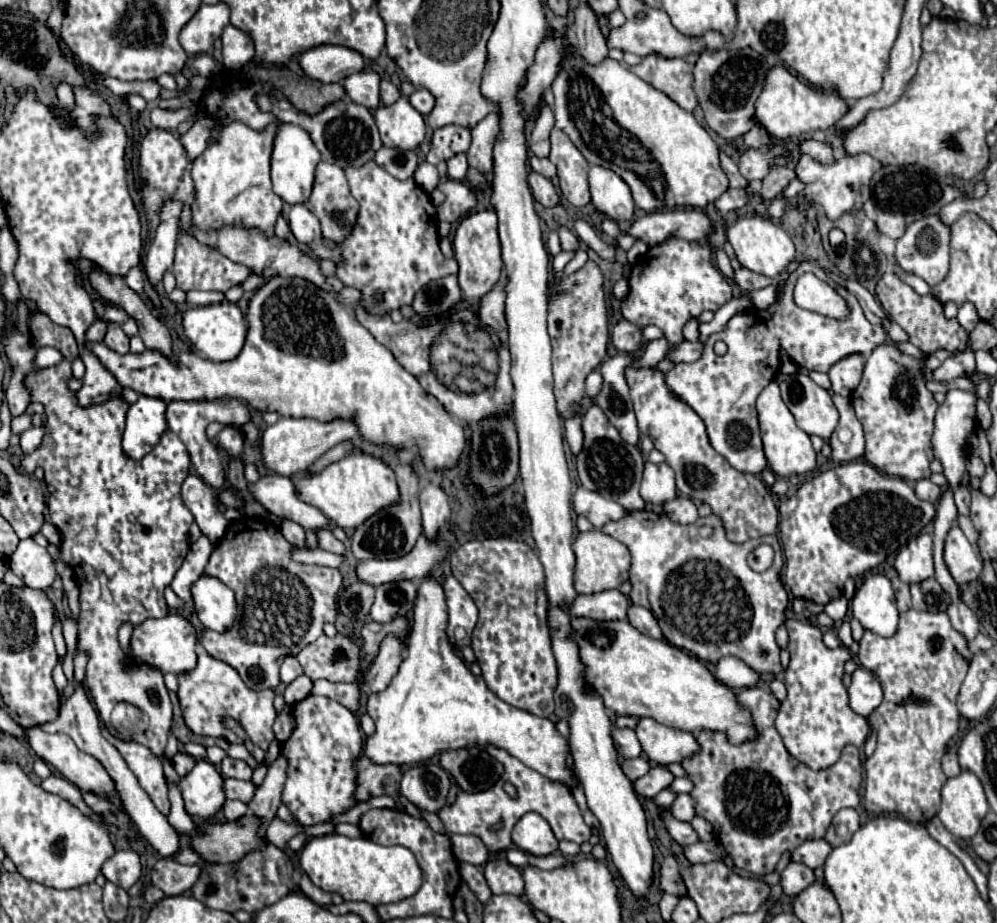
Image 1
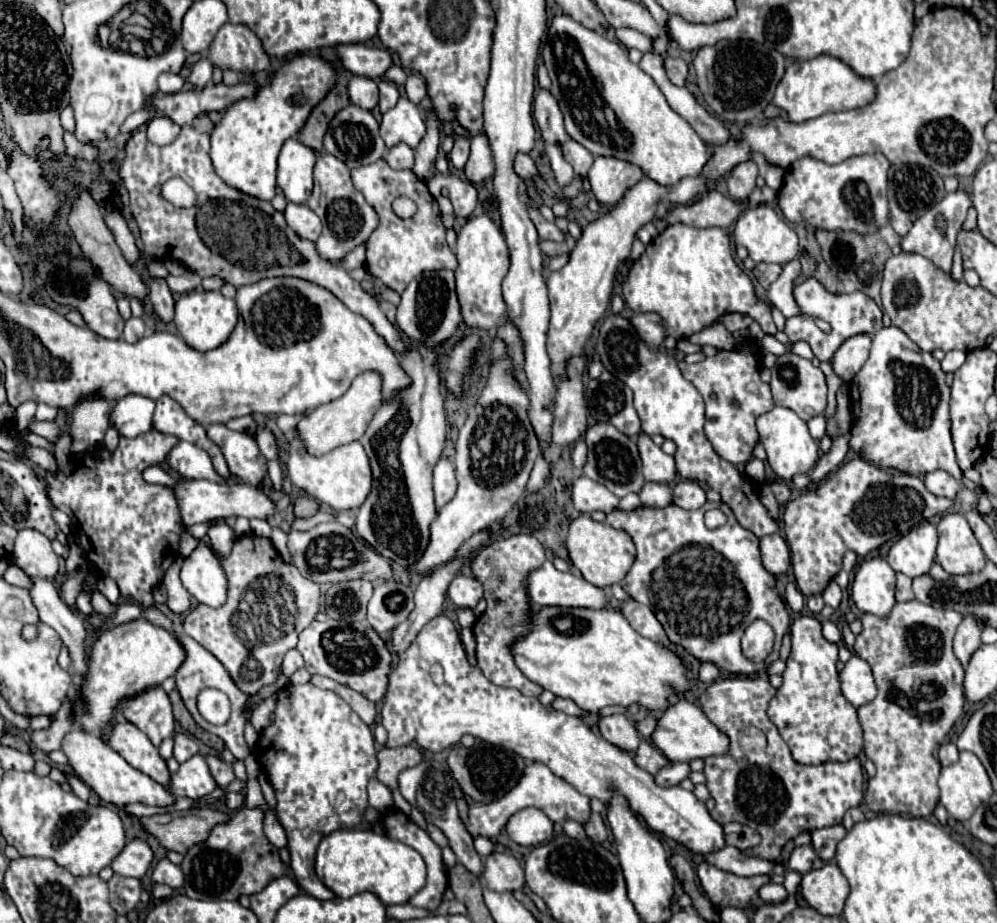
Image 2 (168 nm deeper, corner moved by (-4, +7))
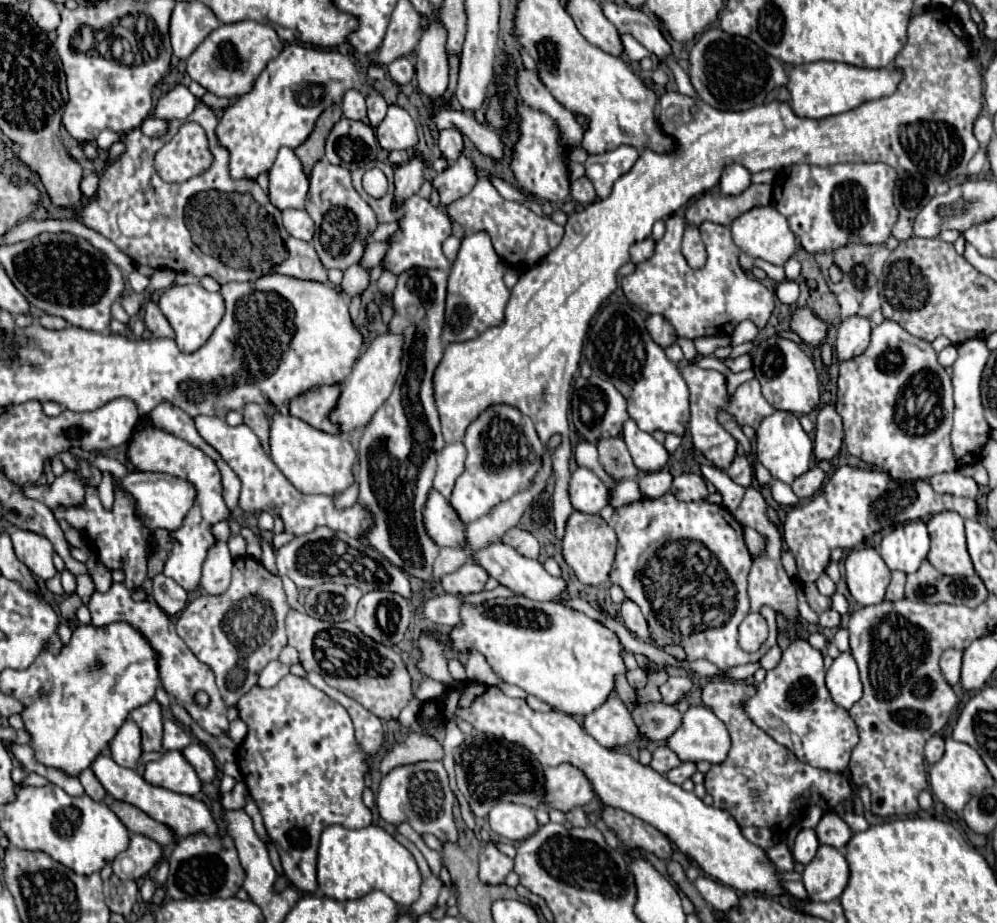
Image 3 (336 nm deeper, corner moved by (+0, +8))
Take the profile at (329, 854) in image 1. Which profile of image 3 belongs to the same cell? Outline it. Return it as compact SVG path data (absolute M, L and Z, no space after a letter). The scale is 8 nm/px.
M327 826L319 844L317 882L319 892L335 900L353 900L371 890L381 890L397 904L409 906L419 898L423 876L413 854L383 828L367 826L361 830L349 830L343 826Z

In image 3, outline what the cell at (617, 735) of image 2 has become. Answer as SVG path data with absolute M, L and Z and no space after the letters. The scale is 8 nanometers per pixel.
M617 692L611 694L611 698L603 706L587 714L583 726L587 734L591 734L605 748L633 744L639 736L637 726L625 704L619 700Z

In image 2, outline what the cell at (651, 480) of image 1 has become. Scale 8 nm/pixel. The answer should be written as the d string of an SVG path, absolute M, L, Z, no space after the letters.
M639 433L637 447L639 447L641 461L643 461L645 481L671 483L675 473L677 473L675 471L675 459L671 455L663 453L661 447L657 447L647 433Z

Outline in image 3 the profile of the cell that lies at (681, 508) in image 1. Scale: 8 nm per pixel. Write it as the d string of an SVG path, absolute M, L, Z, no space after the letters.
M691 472L677 476L673 480L671 492L677 500L683 500L683 502L695 502L695 500L707 498L707 486L705 486L703 478L697 474L691 474Z

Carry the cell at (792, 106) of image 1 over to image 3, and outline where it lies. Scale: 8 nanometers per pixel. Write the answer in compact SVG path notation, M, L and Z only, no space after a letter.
M809 62L793 66L789 72L787 90L791 94L791 108L801 118L827 118L833 114L841 114L847 110L853 110L869 100L877 100L883 96L889 96L895 92L895 86L899 84L899 70L893 68L879 68L879 70L867 70L857 68L843 62Z

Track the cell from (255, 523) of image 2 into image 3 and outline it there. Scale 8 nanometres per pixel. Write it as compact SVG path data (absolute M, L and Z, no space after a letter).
M259 534L257 536L259 538L259 542L261 542L261 548L263 548L263 556L261 556L261 562L263 562L263 566L267 566L267 570L271 570L273 574L277 574L277 568L275 568L275 550L273 550L273 546Z

